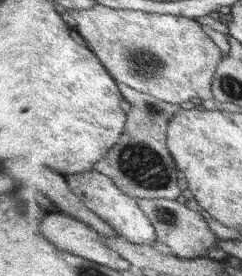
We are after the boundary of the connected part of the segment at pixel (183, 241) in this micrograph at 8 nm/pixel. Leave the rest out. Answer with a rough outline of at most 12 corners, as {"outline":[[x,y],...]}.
{"outline":[[137,199],[157,240],[180,259],[219,246],[199,212],[175,199]]}

